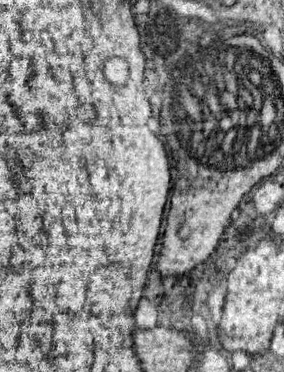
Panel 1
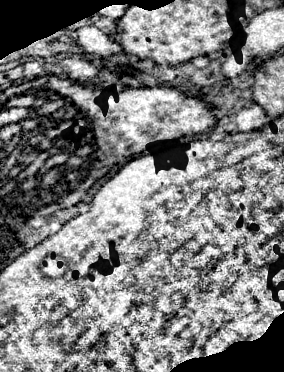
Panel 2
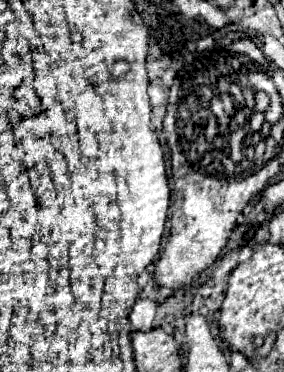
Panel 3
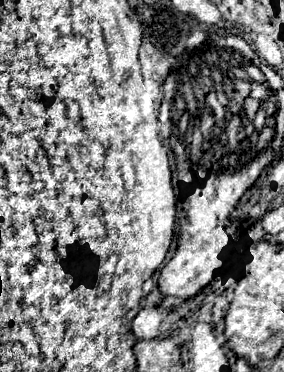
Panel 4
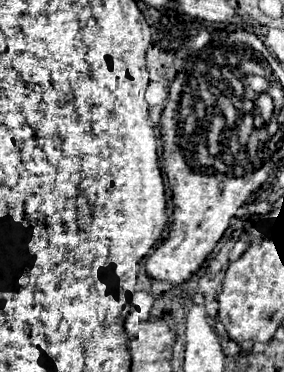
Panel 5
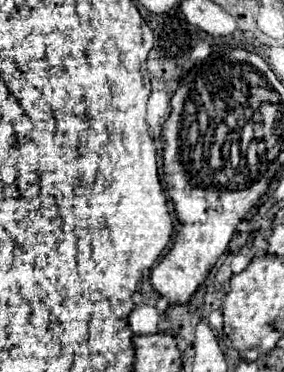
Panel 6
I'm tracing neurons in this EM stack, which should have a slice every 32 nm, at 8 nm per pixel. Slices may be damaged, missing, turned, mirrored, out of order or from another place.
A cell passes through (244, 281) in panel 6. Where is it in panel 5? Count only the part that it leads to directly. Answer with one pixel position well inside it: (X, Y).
(258, 288)

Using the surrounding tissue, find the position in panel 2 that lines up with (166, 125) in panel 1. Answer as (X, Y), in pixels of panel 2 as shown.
(77, 197)

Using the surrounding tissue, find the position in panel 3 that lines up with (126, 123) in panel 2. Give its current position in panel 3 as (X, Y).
(204, 205)

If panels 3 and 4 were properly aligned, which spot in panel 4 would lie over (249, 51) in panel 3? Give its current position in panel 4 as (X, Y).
(239, 45)

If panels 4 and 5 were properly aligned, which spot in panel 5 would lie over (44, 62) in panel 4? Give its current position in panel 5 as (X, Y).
(35, 56)

